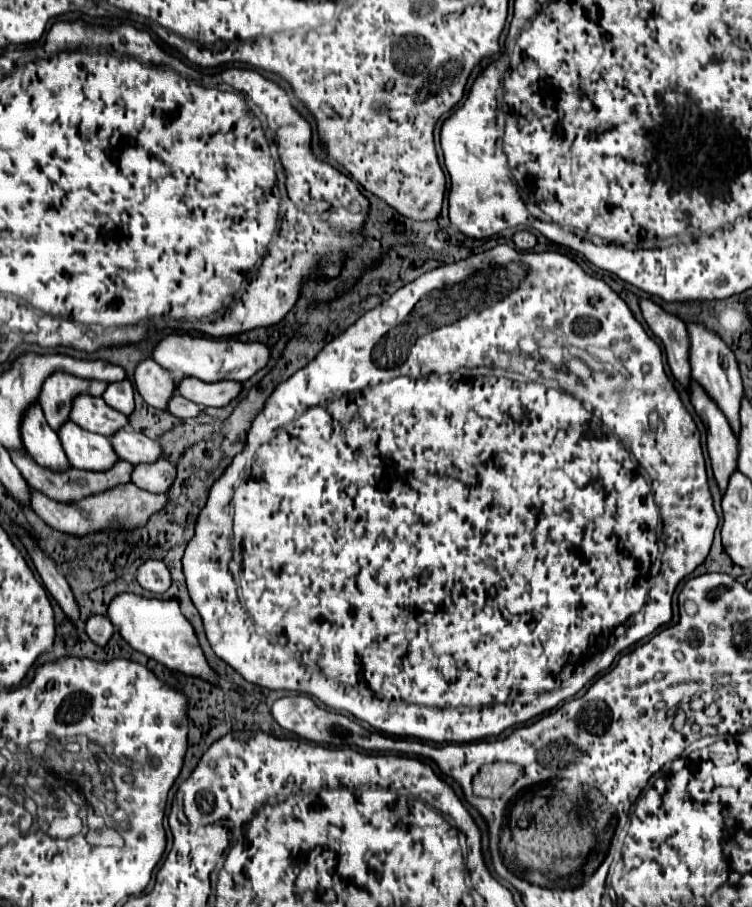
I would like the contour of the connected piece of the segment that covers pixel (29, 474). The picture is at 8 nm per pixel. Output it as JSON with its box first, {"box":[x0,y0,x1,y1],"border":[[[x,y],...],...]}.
{"box":[9,449,133,501],"border":[[[9,449],[9,453],[11,453],[13,463],[21,471],[21,475],[25,477],[25,481],[29,485],[33,485],[37,491],[45,493],[47,497],[53,497],[55,501],[75,501],[75,499],[97,493],[97,489],[109,489],[109,485],[119,485],[119,483],[131,481],[129,473],[131,473],[133,465],[129,461],[123,461],[123,459],[115,461],[115,465],[111,469],[107,469],[107,471],[83,471],[83,469],[75,469],[75,467],[55,471],[55,469],[41,467],[39,463],[35,463],[35,459],[29,457],[29,453],[25,449]]]}

